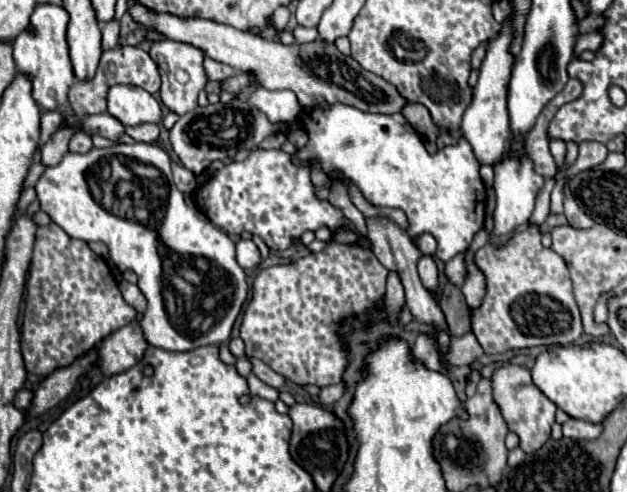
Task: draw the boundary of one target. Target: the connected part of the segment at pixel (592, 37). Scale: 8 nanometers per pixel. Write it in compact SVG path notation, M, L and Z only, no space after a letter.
M593 31L593 33L585 33L577 39L577 45L575 45L575 57L581 53L581 51L593 51L597 53L603 45L603 33L601 31Z

